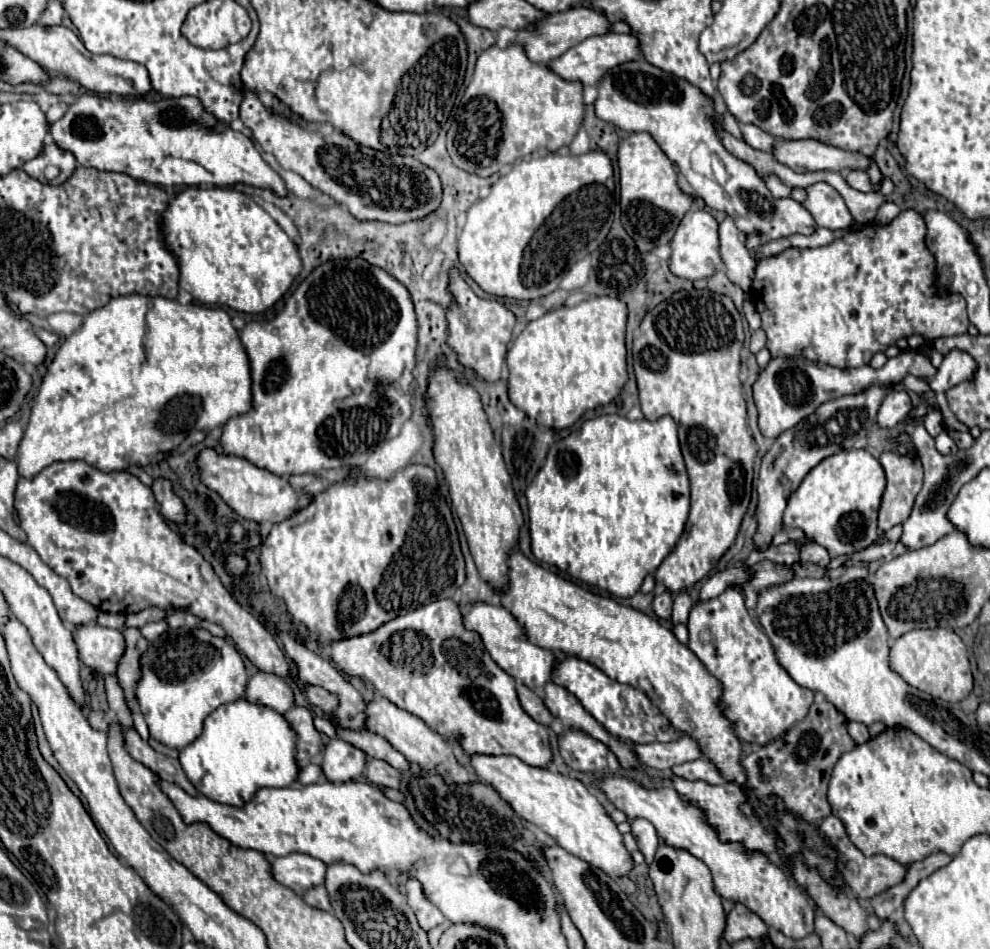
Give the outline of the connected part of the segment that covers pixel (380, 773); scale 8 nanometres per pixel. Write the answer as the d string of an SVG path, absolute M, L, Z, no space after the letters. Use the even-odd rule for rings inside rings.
M379 759L367 761L367 781L379 787L399 787L399 771L393 769L389 763Z

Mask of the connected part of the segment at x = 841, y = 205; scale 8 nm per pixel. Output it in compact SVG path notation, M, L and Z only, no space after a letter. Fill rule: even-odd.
M817 183L807 189L807 201L803 203L815 217L819 227L849 229L853 225L853 215L849 213L843 197L829 185Z

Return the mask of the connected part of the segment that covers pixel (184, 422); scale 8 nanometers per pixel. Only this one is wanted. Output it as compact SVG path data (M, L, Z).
M119 295L113 297L107 305L91 311L85 315L83 325L79 331L69 335L59 351L55 353L53 361L47 367L47 373L39 385L39 391L35 395L35 401L31 405L31 417L23 435L23 441L17 451L17 467L21 477L35 477L41 469L49 467L51 463L57 461L85 461L91 467L103 471L103 473L113 473L113 471L127 471L131 465L145 467L163 461L169 453L173 453L179 447L191 447L195 443L201 443L209 431L215 427L225 425L231 417L243 415L251 409L251 369L249 369L249 359L247 353L239 341L239 333L231 325L231 317L227 311L221 307L203 307L199 303L189 303L181 305L173 299L165 297L149 297L149 295Z

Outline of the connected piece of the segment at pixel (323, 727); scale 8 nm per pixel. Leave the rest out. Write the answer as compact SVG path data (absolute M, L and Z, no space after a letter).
M315 717L315 729L317 729L319 733L327 735L329 739L335 737L335 727L333 727L333 723L327 721L327 719L323 719L323 717Z

